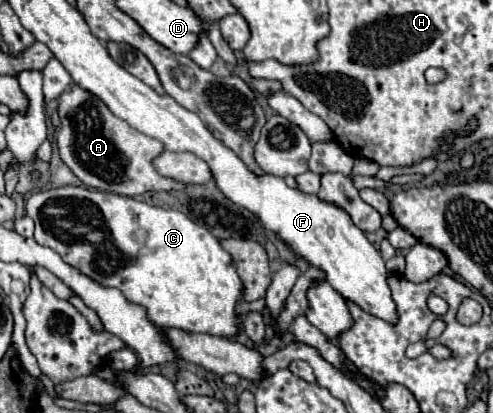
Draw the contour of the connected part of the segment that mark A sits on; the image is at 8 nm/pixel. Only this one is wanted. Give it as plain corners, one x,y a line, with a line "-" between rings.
72,86
60,96
58,114
62,122
56,138
60,158
82,180
84,186
120,196
186,190
186,184
166,178
154,168
154,158
164,152
164,144
138,132
122,118
110,114
106,104
98,96
82,90
80,86

